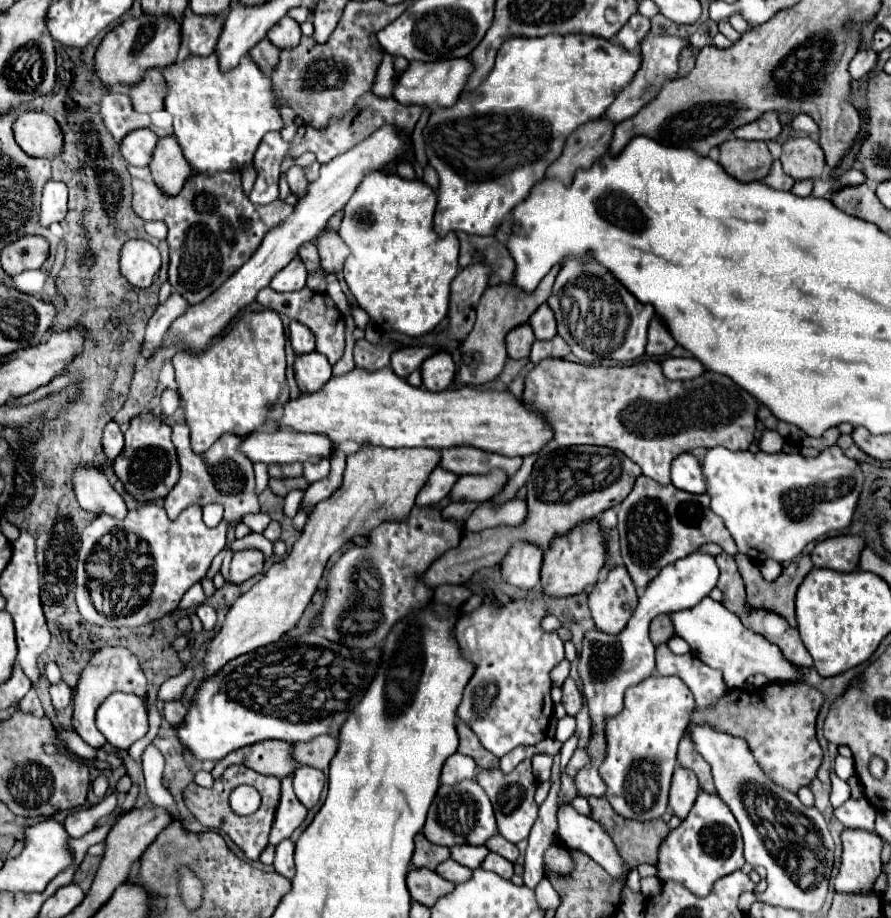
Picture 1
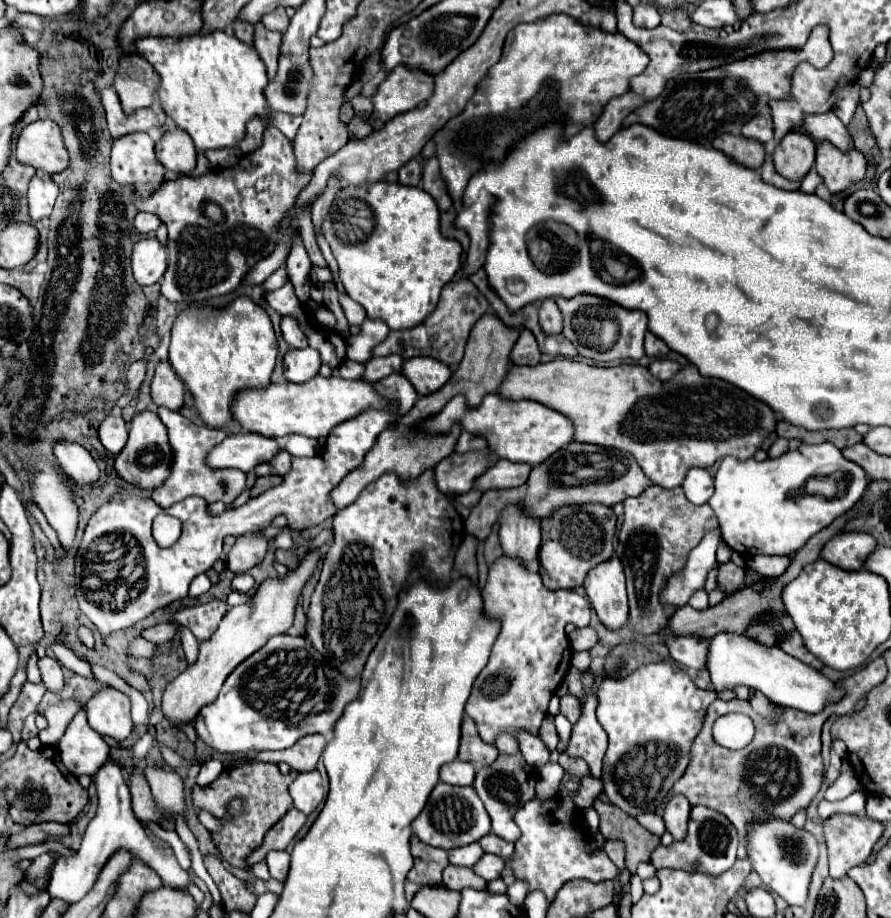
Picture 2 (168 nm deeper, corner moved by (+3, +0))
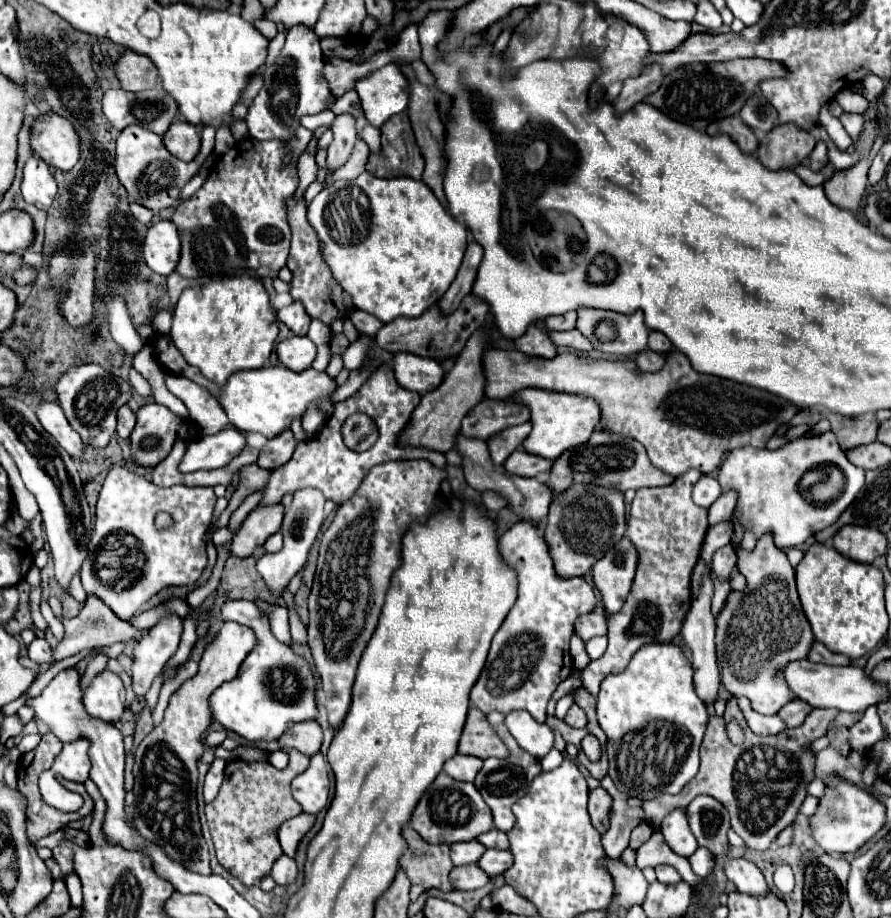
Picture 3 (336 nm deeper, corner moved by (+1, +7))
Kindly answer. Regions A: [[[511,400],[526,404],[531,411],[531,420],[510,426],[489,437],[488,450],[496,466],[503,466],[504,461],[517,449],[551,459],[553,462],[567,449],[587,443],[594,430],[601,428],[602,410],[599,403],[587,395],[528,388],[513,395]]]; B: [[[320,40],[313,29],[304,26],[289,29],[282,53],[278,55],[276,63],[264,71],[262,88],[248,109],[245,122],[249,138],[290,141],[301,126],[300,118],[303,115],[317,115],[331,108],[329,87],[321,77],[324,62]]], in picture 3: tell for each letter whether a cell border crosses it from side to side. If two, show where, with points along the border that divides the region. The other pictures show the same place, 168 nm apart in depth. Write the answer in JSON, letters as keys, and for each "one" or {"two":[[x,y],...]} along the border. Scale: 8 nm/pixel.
{"A":{"two":[[531,420],[531,430],[522,441],[521,448]]},"B":"one"}

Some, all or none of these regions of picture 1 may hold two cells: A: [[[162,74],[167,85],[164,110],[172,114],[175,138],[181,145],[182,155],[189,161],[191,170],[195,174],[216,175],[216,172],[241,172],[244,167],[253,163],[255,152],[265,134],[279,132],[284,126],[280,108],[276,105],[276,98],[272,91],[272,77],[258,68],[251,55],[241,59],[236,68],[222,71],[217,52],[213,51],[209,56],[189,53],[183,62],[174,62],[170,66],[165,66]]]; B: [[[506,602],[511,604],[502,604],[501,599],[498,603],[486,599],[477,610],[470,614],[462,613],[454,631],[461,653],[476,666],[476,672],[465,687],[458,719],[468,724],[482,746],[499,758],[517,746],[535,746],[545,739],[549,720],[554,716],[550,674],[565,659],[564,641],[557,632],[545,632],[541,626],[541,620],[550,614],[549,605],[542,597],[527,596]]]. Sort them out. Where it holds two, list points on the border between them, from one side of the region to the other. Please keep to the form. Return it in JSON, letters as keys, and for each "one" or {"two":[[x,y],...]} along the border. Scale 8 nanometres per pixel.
{"A":"one","B":"one"}

